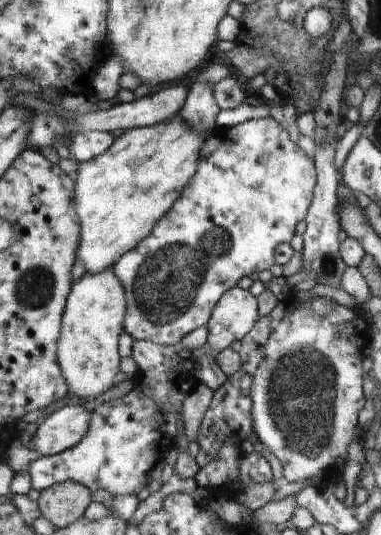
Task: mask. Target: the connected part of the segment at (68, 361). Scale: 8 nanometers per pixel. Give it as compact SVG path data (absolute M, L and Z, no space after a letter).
M111 266L99 273L87 272L78 280L70 295L69 305L64 318L62 341L59 344L60 363L66 380L70 385L71 396L99 397L115 385L115 377L121 371L121 353L119 341L126 332L128 297L124 281L118 276L115 267Z

